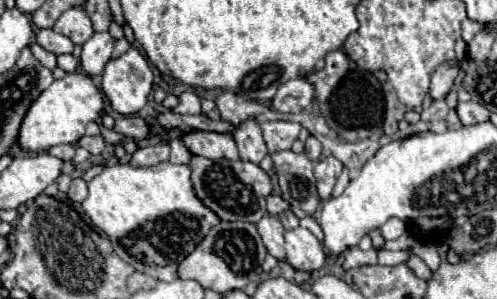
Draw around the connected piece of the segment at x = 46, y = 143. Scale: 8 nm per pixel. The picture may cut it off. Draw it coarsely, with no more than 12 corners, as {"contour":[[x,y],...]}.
{"contour":[[82,72],[54,80],[28,108],[24,152],[74,144],[102,118]]}

